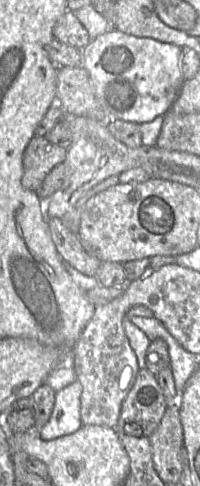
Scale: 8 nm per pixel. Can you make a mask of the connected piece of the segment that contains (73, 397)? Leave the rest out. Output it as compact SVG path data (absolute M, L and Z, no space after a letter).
M78 381L55 394L55 404L48 422L38 431L43 441L51 441L75 433L83 426L81 408L82 385Z

